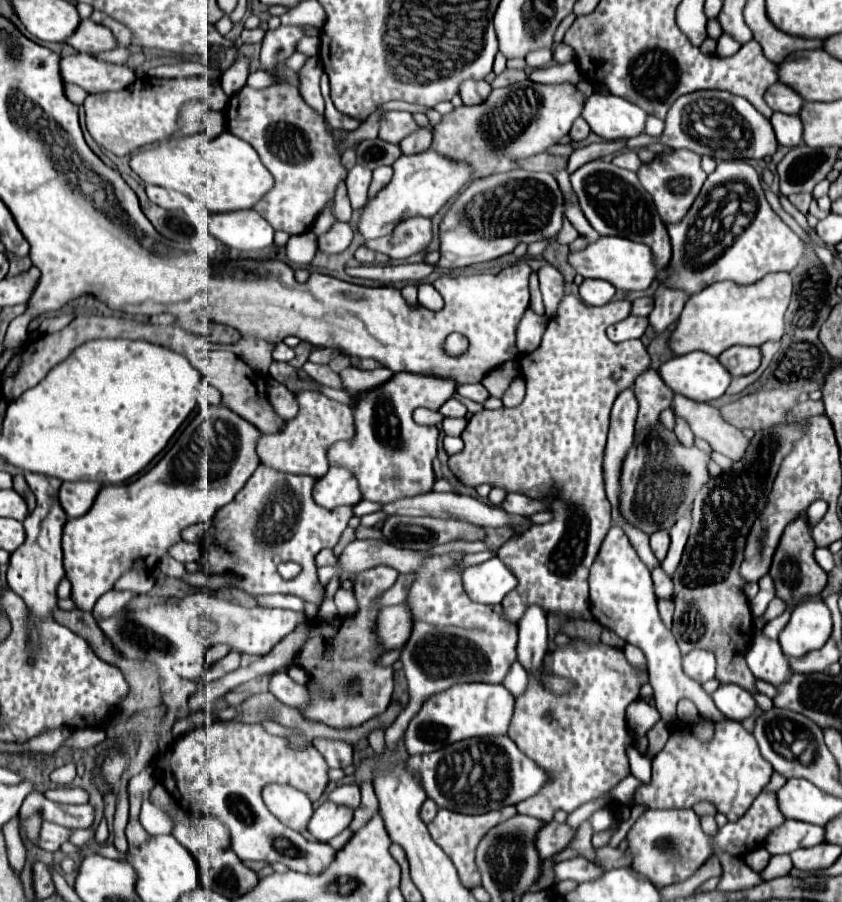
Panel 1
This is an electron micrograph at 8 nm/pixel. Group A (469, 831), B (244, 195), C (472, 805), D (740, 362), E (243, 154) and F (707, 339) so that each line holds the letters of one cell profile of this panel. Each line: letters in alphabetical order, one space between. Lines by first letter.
A
B E
C
D
F

